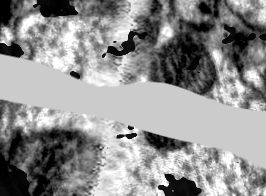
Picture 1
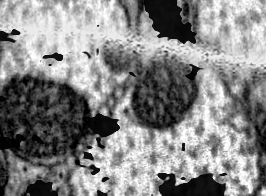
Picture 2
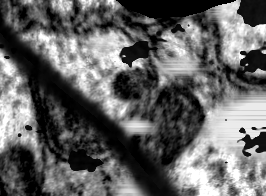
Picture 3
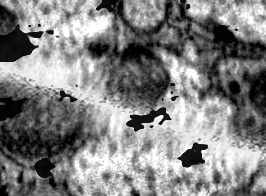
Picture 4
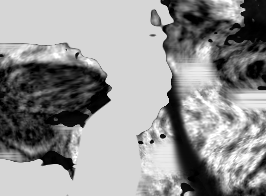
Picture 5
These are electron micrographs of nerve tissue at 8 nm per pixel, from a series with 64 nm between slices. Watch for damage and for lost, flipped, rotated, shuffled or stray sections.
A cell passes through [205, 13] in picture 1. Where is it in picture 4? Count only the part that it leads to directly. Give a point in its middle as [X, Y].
[146, 0]

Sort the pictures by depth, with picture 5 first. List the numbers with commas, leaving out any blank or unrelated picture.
5, 4, 3, 2, 1

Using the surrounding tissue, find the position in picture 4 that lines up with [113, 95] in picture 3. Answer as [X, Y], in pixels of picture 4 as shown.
[80, 59]

